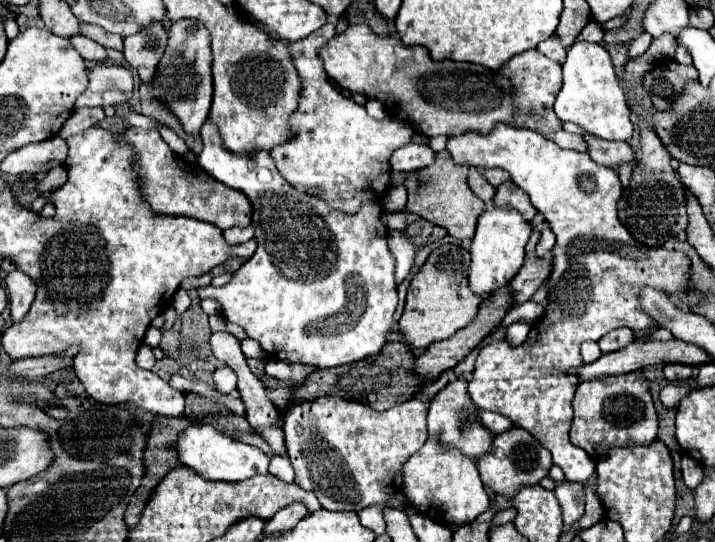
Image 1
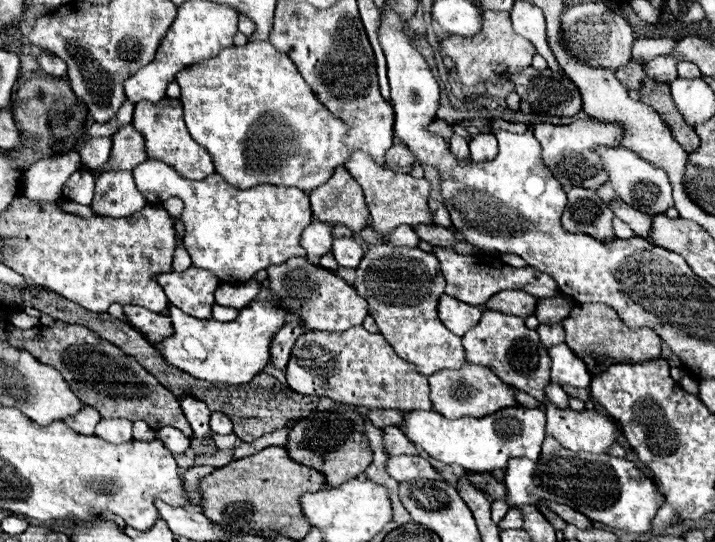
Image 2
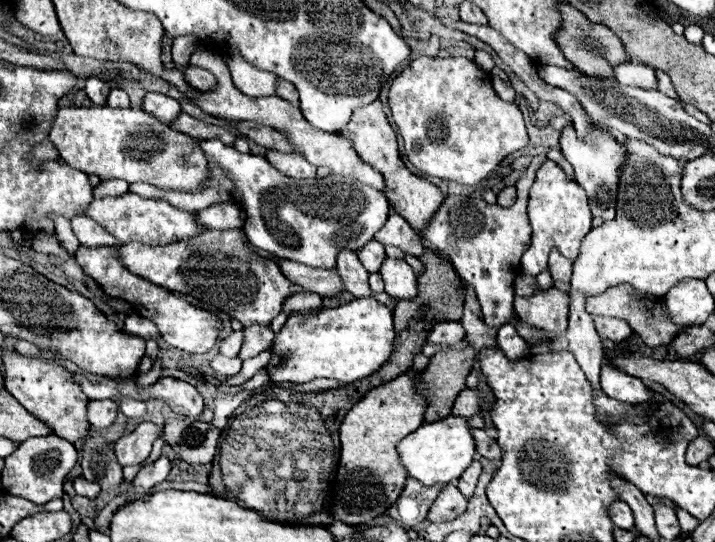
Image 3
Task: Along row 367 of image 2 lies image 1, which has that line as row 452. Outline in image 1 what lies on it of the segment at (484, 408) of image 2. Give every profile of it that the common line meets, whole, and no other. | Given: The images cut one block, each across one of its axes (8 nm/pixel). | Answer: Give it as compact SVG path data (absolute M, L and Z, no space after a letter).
M456 378L432 398L428 410L428 432L436 434L444 444L452 444L458 450L464 450L470 458L480 456L480 452L488 452L488 444L494 436L492 432L484 430L484 426L480 426L480 422L476 420L476 408L472 400L468 400L464 378Z

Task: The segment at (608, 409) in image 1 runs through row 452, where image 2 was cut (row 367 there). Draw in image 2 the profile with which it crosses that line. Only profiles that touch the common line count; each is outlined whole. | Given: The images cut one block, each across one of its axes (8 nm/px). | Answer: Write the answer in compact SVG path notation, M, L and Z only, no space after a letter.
M600 303L574 305L568 320L574 320L574 328L566 328L566 344L584 360L588 372L600 374L610 364L618 362L644 362L660 356L660 338L648 328L630 330L612 312L612 308Z

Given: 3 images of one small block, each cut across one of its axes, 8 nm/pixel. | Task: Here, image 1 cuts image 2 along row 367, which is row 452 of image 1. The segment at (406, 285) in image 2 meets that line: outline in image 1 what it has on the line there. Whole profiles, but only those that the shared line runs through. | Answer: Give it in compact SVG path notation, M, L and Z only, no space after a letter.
M428 436L424 446L404 462L404 496L412 508L444 526L464 526L474 522L490 506L490 496L480 484L474 460L464 456L458 448L442 444L436 436Z

